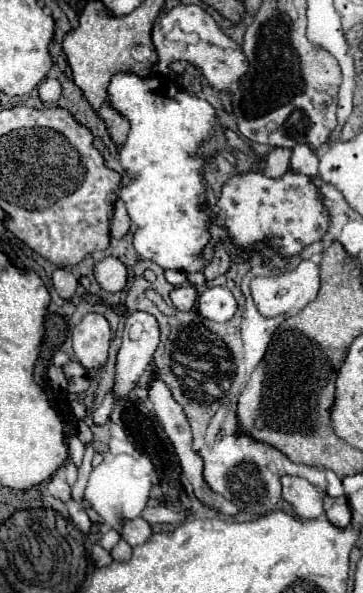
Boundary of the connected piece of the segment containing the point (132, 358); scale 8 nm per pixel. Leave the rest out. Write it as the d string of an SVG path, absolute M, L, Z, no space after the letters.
M135 312L127 318L123 344L117 352L117 372L113 392L115 398L125 398L135 388L141 374L149 370L151 356L159 344L159 324L149 312Z

